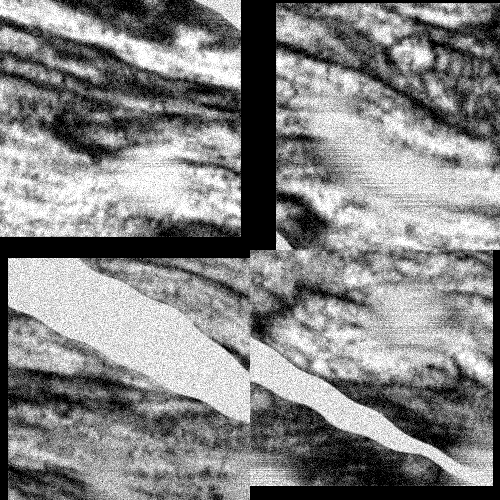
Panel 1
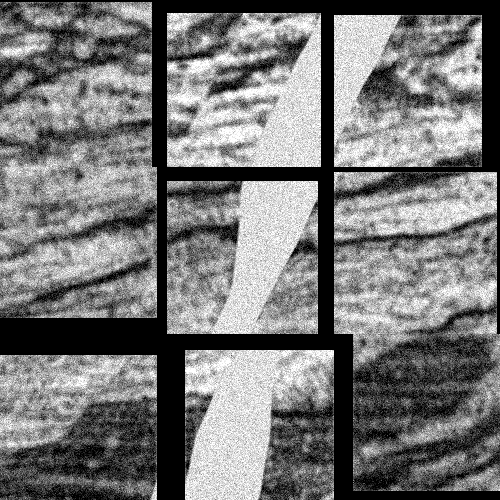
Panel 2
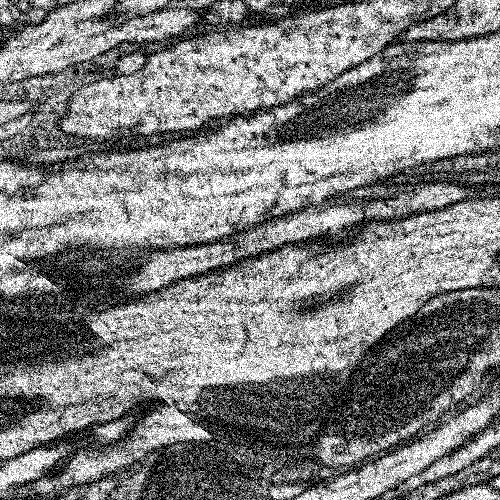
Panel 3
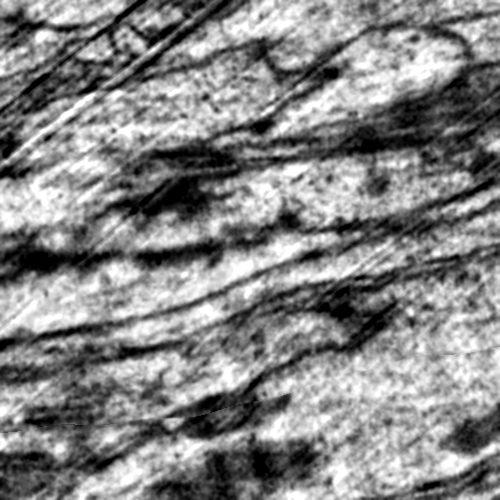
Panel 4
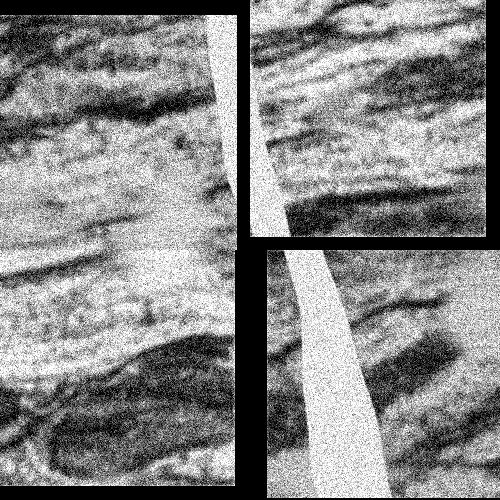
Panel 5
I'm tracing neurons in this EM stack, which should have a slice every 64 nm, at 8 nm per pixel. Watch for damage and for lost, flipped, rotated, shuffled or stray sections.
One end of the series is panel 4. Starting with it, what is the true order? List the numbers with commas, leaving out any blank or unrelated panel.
4, 1, 5, 2, 3

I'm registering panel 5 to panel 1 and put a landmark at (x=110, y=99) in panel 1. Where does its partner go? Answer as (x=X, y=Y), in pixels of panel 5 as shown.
(x=422, y=228)

